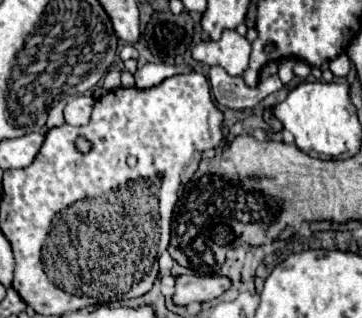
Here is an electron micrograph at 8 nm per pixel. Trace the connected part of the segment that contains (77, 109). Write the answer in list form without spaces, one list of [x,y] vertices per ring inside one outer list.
[[[75,96],[63,110],[65,122],[71,126],[85,126],[89,122],[93,104],[95,104],[93,96]]]

